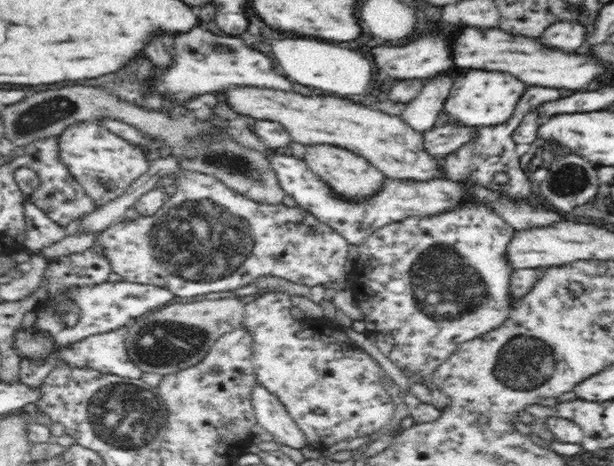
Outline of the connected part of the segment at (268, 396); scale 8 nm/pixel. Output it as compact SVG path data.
M255 383L253 387L251 405L257 423L273 435L273 441L295 449L309 445L307 436L297 427L287 408L260 383Z

